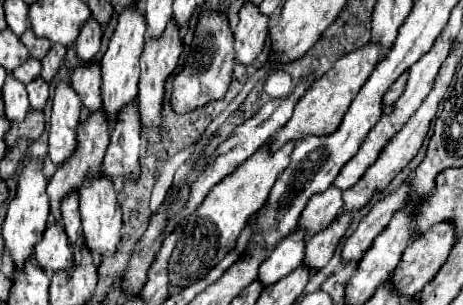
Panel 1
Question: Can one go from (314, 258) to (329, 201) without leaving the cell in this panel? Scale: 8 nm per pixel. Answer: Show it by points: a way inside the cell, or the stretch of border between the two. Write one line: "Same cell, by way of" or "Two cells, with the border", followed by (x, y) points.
Two cells, with the border (306, 238), (312, 237), (313, 235), (316, 235), (317, 233), (324, 231), (334, 220), (338, 219), (338, 216), (342, 212)

